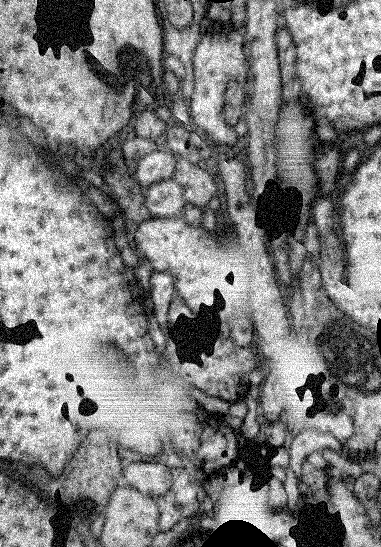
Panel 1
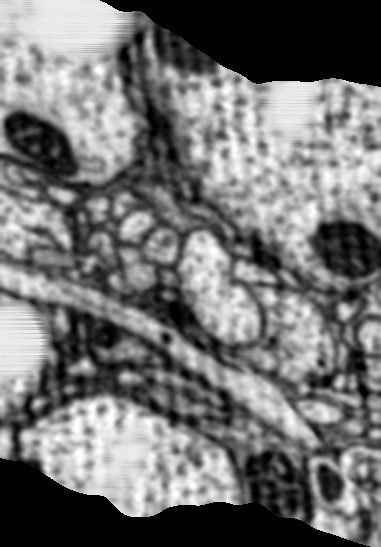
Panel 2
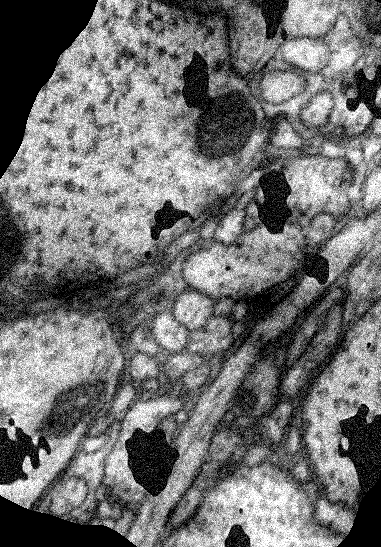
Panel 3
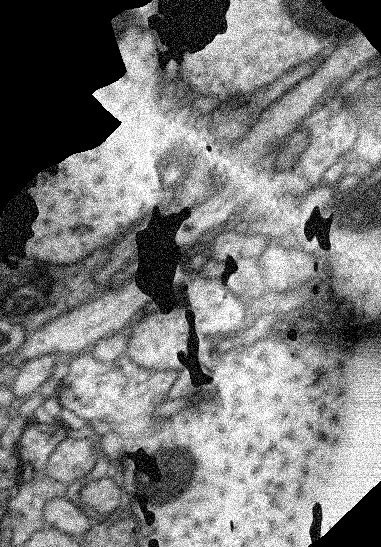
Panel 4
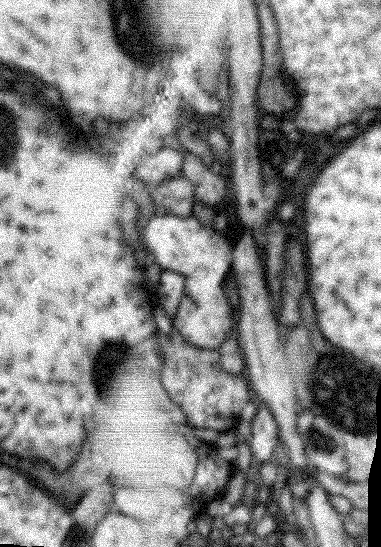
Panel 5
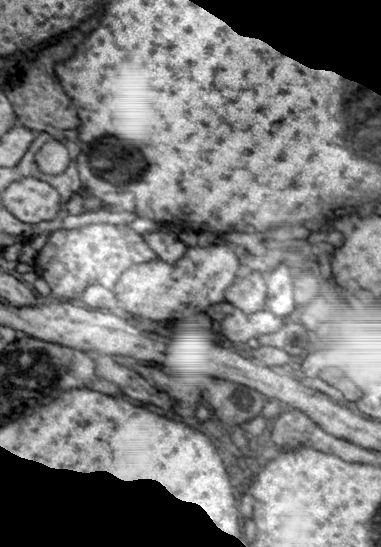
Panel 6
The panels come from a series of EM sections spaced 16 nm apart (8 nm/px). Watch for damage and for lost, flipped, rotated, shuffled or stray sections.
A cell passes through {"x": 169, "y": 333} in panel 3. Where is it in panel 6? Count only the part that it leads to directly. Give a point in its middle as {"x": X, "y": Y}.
{"x": 279, "y": 300}

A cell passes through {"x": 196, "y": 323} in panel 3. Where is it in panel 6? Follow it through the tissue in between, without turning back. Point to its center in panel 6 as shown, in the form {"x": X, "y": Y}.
{"x": 248, "y": 293}

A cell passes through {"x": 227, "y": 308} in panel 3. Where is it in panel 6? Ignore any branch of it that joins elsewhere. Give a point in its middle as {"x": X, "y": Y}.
{"x": 217, "y": 311}

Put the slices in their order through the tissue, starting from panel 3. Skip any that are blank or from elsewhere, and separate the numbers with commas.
3, 1, 2, 4, 5, 6

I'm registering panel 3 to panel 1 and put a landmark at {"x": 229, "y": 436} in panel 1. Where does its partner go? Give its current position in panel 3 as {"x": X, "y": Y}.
{"x": 358, "y": 128}

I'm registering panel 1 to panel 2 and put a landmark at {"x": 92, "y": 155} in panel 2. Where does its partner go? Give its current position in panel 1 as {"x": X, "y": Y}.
{"x": 99, "y": 104}

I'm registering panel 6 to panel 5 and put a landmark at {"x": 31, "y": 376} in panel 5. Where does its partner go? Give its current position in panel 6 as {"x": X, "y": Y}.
{"x": 153, "y": 83}

